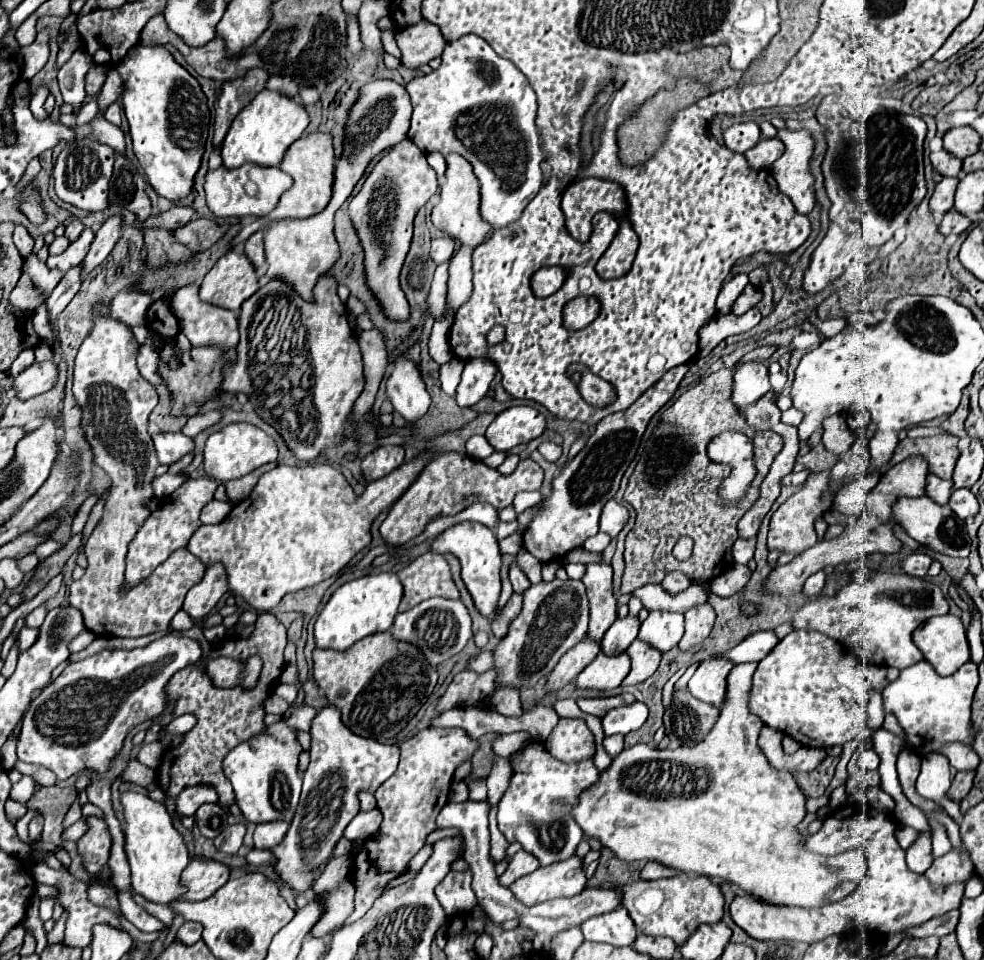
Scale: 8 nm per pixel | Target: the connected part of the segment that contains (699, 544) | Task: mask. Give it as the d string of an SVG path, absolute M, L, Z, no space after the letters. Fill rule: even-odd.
M721 369L681 393L681 397L663 411L659 425L647 439L645 451L625 489L625 501L633 505L637 519L625 541L627 567L621 593L633 593L647 583L661 583L663 577L675 569L683 571L689 579L713 581L721 575L723 565L729 561L727 551L731 551L739 537L737 523L745 509L749 509L749 505L757 499L757 487L769 473L775 455L783 449L781 435L749 427L739 409L735 409L731 401L731 375L731 369ZM727 429L737 429L751 439L757 469L749 485L749 495L731 505L719 501L719 481L729 477L731 467L713 463L707 457L707 445L713 435ZM683 535L693 539L693 553L687 563L679 563L673 557L673 547Z

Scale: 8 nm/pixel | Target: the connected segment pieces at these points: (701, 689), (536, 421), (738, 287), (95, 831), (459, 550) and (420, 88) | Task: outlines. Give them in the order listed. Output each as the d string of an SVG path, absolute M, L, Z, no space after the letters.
M709 657L705 659L699 669L695 671L695 675L689 681L689 691L705 701L705 703L713 703L713 705L721 705L725 701L725 691L727 691L727 675L733 669L733 661L725 659L725 657Z
M513 407L493 419L485 437L495 451L507 453L521 443L529 443L541 437L545 427L545 417L533 407Z
M745 273L735 275L729 283L725 283L721 293L719 293L719 297L717 297L717 311L719 313L729 313L733 303L735 303L735 299L741 295L741 291L745 289L747 283L749 283L749 279L747 279Z
M91 817L87 819L87 823L89 823L89 831L77 841L77 851L83 859L83 867L89 873L99 873L109 861L111 835L103 819Z
M459 523L447 531L443 531L435 541L433 541L433 551L437 553L453 553L459 557L461 561L461 577L465 581L465 587L467 591L471 593L473 597L473 603L477 607L477 611L483 615L483 617L491 617L495 607L497 607L497 601L499 601L499 595L501 595L501 551L499 551L499 545L497 545L497 539L495 539L495 533L493 529L481 525L481 523Z
M469 35L461 37L461 41L447 43L441 67L437 71L431 71L429 75L411 79L405 89L413 105L409 139L425 153L459 153L467 161L471 161L481 183L481 215L493 225L495 231L517 221L527 203L539 193L543 185L541 163L545 161L539 129L535 125L535 91L531 89L527 77L509 59L499 57L481 37Z

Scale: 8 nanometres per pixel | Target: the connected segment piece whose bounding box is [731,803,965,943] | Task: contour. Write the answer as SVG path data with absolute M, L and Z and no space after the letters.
M855 803L853 807L833 813L825 819L821 831L817 831L815 835L807 835L805 847L819 855L837 855L845 849L865 845L869 867L863 883L843 901L829 903L819 909L771 907L749 895L741 895L735 897L731 903L733 921L753 939L815 943L829 935L839 935L855 927L867 927L881 933L901 933L933 917L941 917L951 909L959 909L965 881L951 883L943 889L933 889L927 877L911 873L905 865L905 851L895 839L895 829L895 817L891 813L873 809L869 803Z

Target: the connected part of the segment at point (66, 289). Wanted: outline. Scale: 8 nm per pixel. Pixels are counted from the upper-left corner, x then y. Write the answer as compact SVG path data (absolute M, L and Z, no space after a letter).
M81 265L71 267L63 279L59 281L59 285L53 289L53 293L47 297L47 307L51 313L51 321L55 321L55 317L67 307L67 303L75 297L75 293L81 289L83 283L83 269Z

